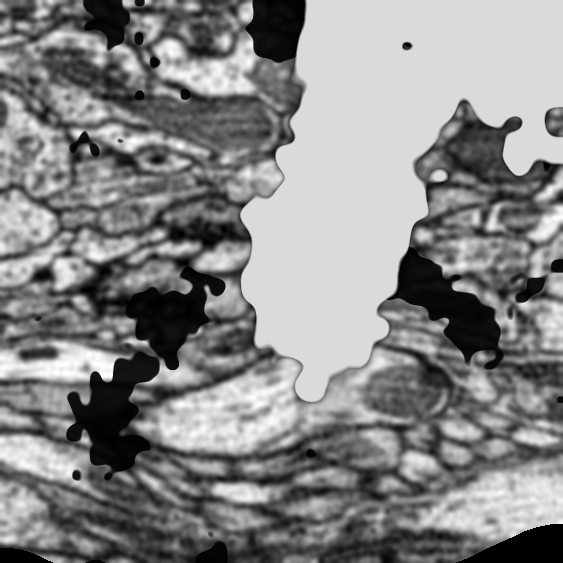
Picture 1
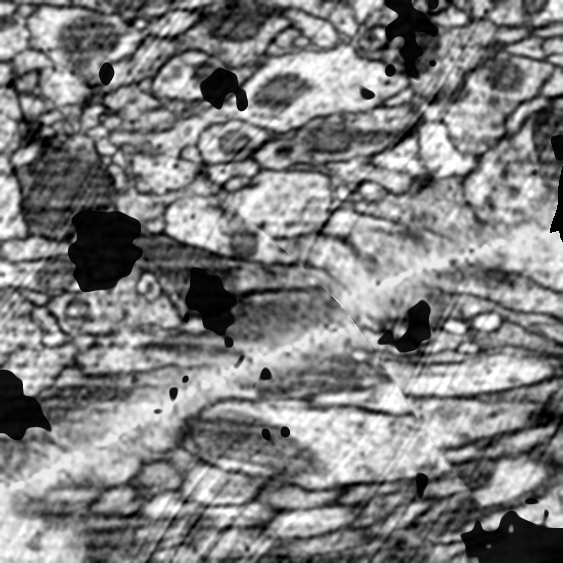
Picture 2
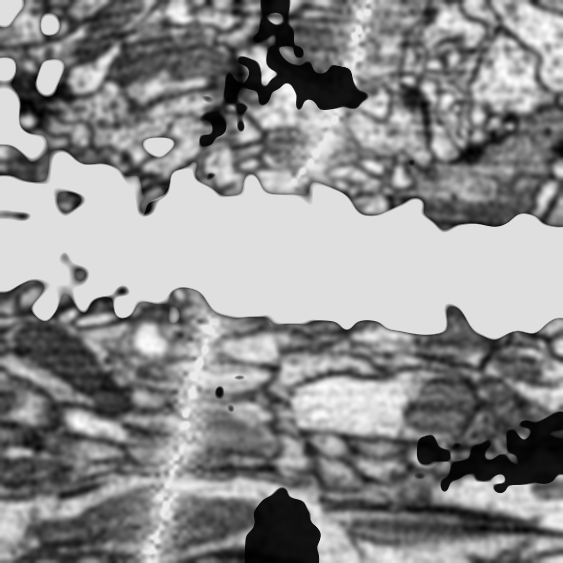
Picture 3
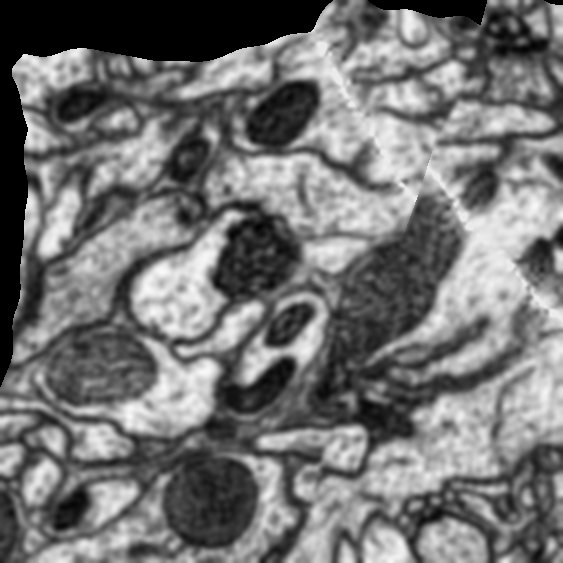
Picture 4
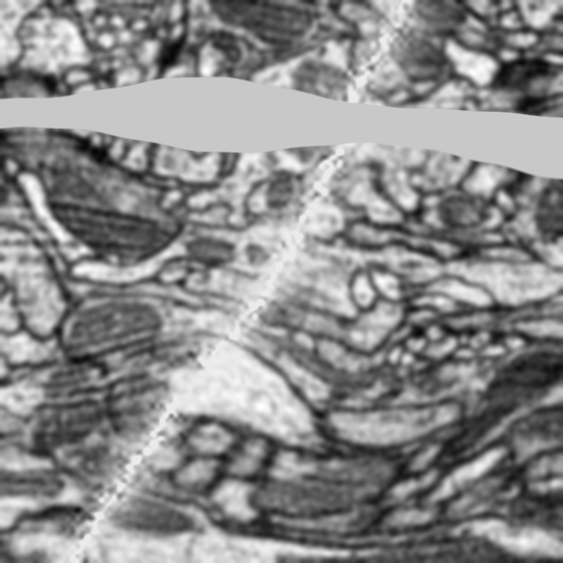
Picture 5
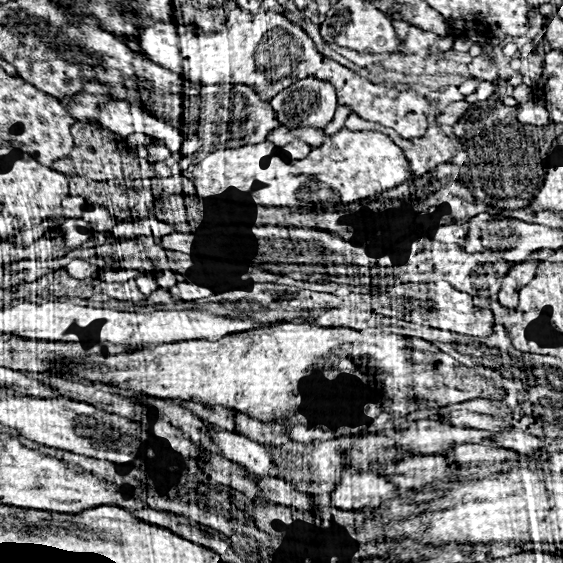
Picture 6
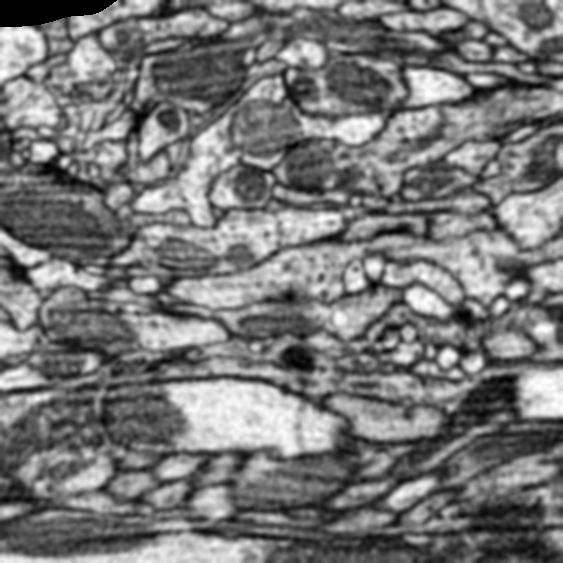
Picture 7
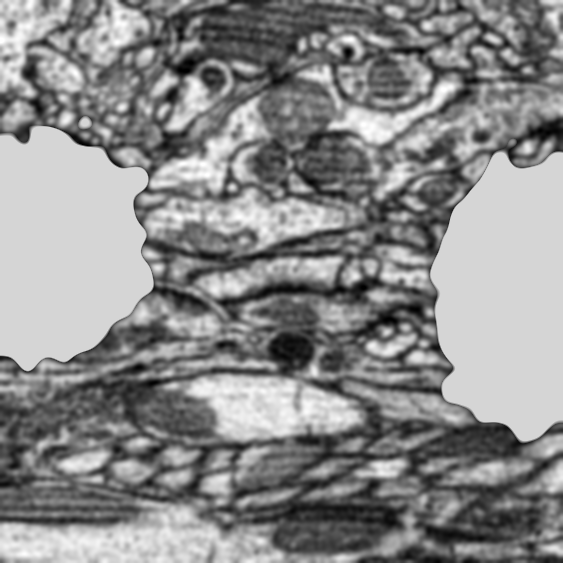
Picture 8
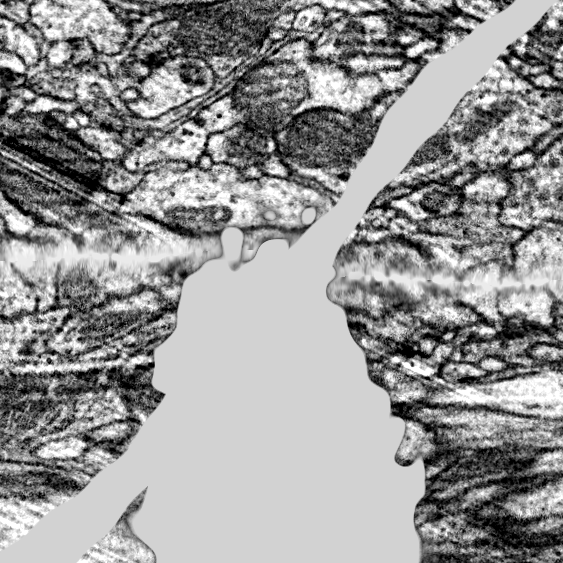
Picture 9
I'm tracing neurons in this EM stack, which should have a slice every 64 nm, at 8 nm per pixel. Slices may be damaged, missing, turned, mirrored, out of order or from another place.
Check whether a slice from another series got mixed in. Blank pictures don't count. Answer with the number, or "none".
4

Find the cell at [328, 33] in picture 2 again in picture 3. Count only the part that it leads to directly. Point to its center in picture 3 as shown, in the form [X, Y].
[183, 11]

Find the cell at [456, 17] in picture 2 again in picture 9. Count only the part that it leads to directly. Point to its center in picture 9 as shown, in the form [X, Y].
[413, 2]

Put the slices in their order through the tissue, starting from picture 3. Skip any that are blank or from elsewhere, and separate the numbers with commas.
3, 5, 7, 8, 9, 1, 6, 2

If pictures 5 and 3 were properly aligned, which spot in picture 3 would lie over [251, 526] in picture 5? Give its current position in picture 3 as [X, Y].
[293, 483]

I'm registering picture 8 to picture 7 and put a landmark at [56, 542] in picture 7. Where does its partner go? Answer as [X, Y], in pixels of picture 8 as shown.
[69, 511]

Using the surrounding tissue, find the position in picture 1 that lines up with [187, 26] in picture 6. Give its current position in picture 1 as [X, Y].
[197, 42]

